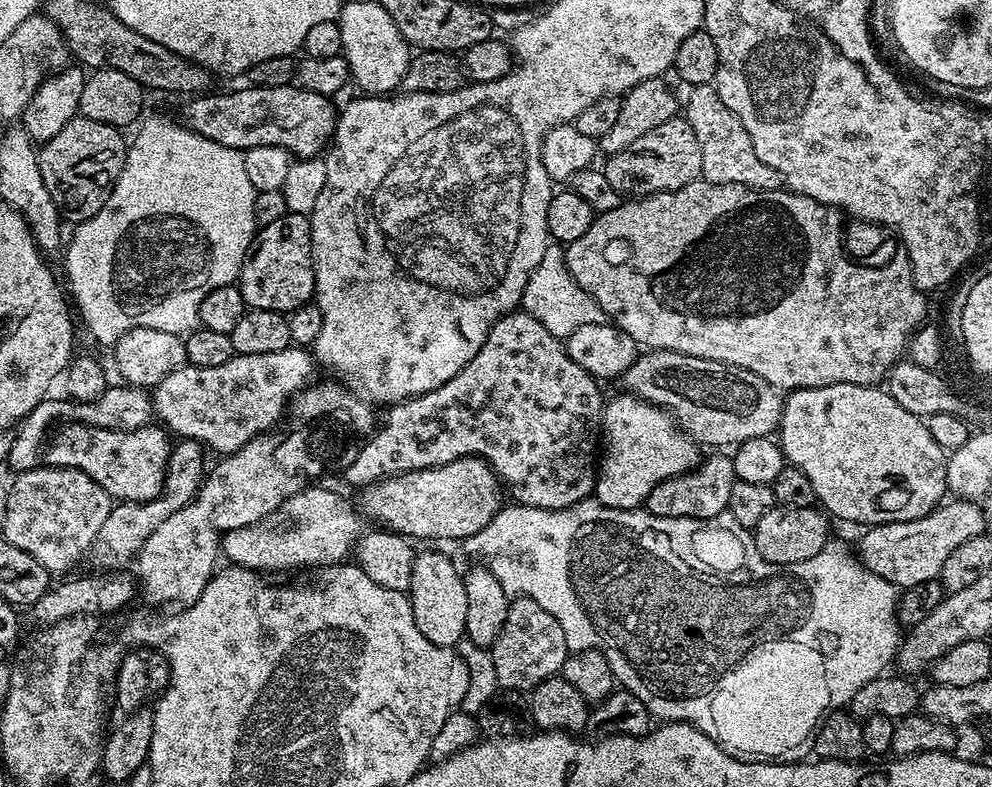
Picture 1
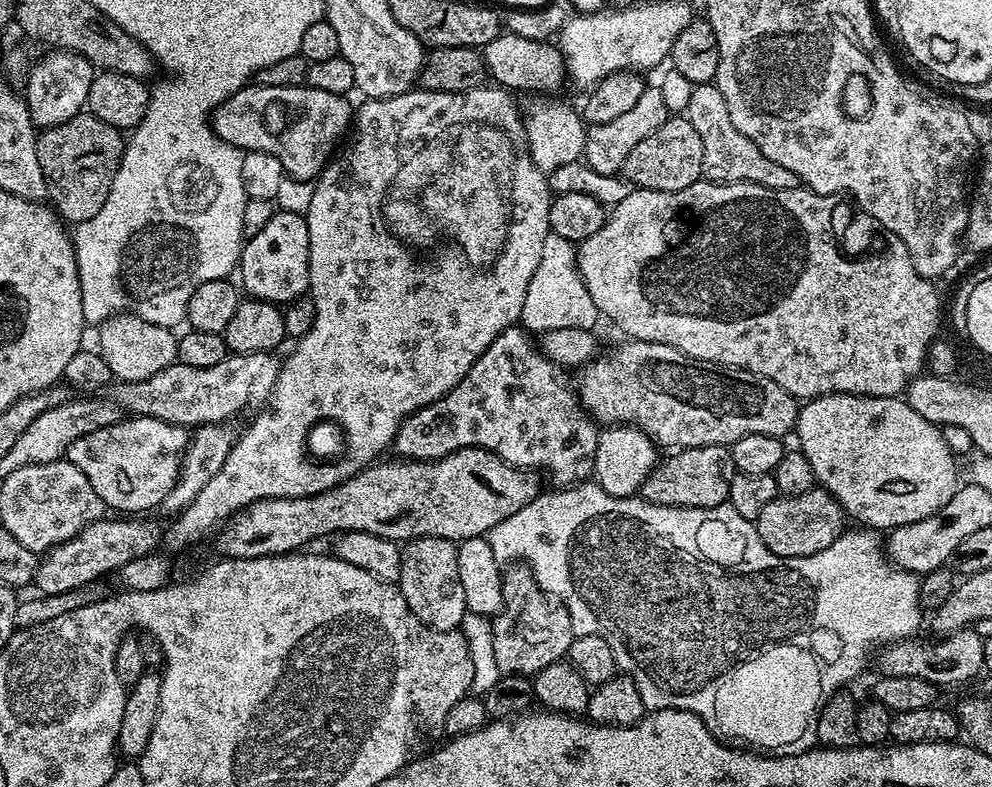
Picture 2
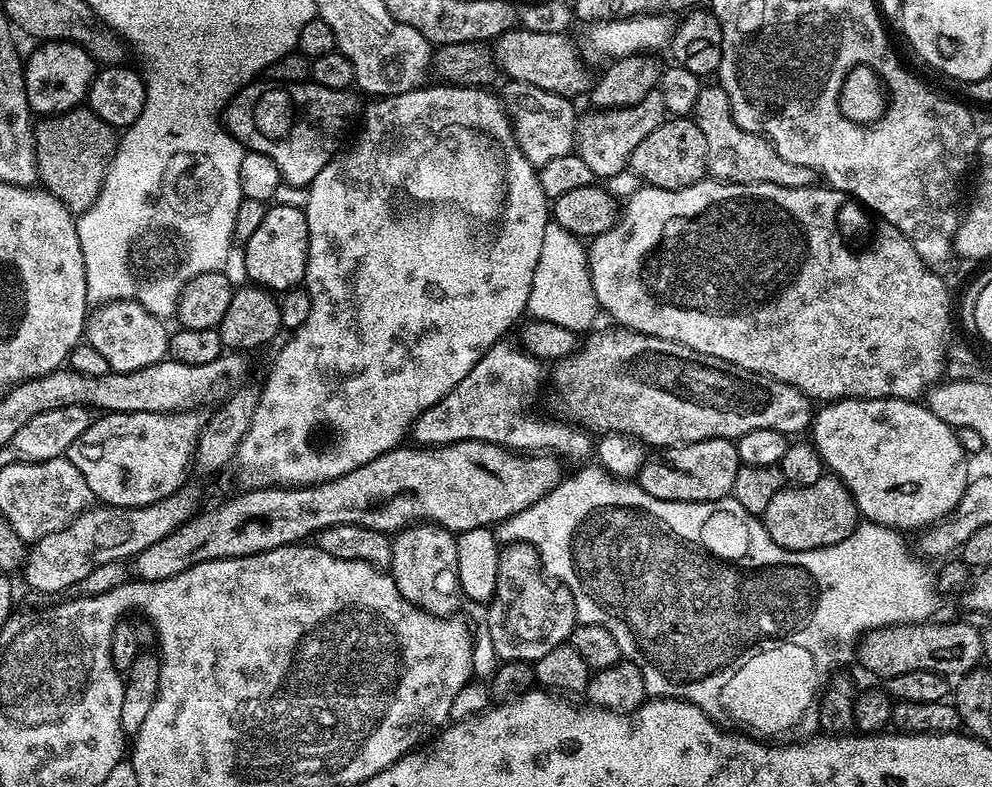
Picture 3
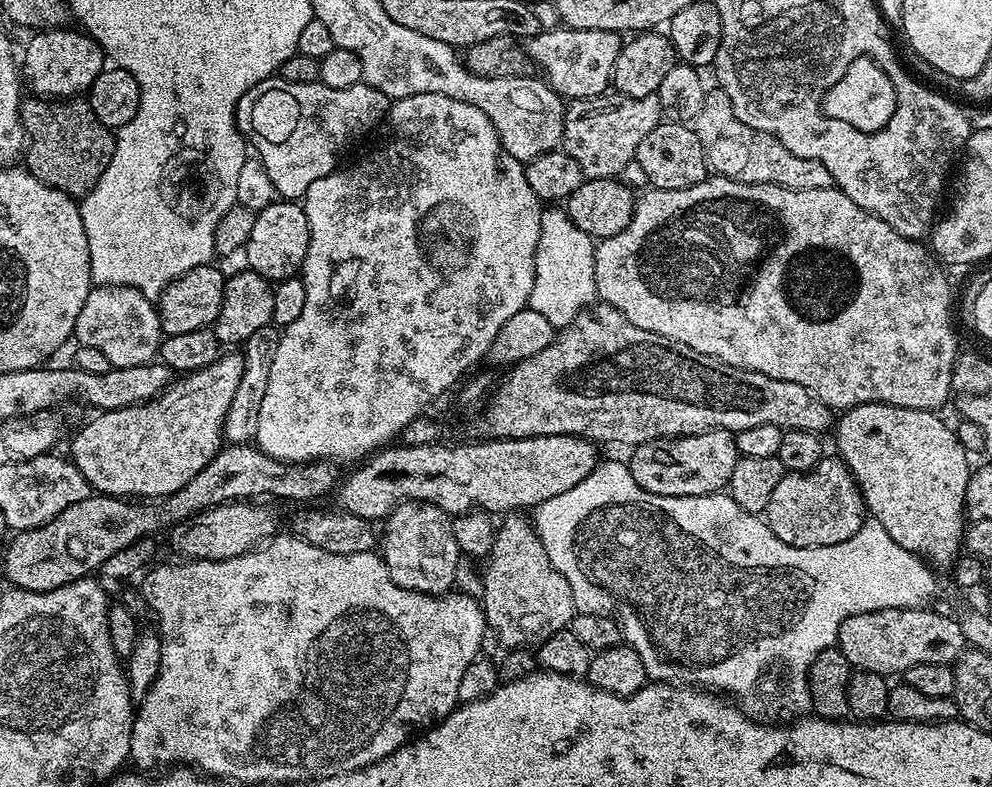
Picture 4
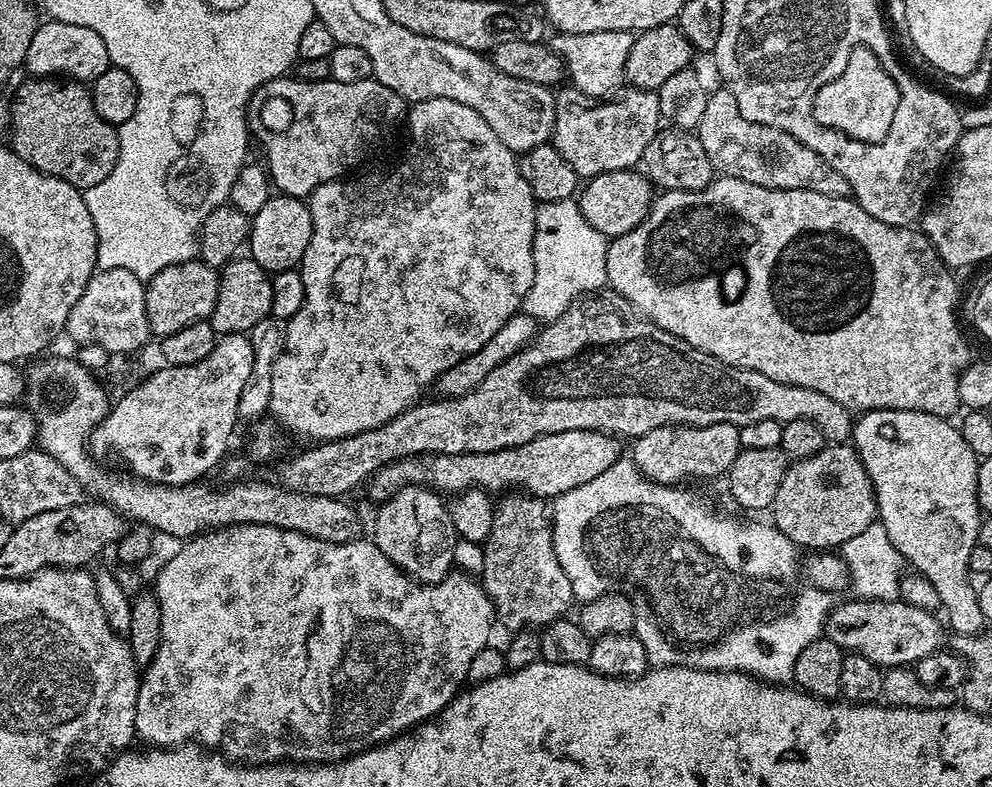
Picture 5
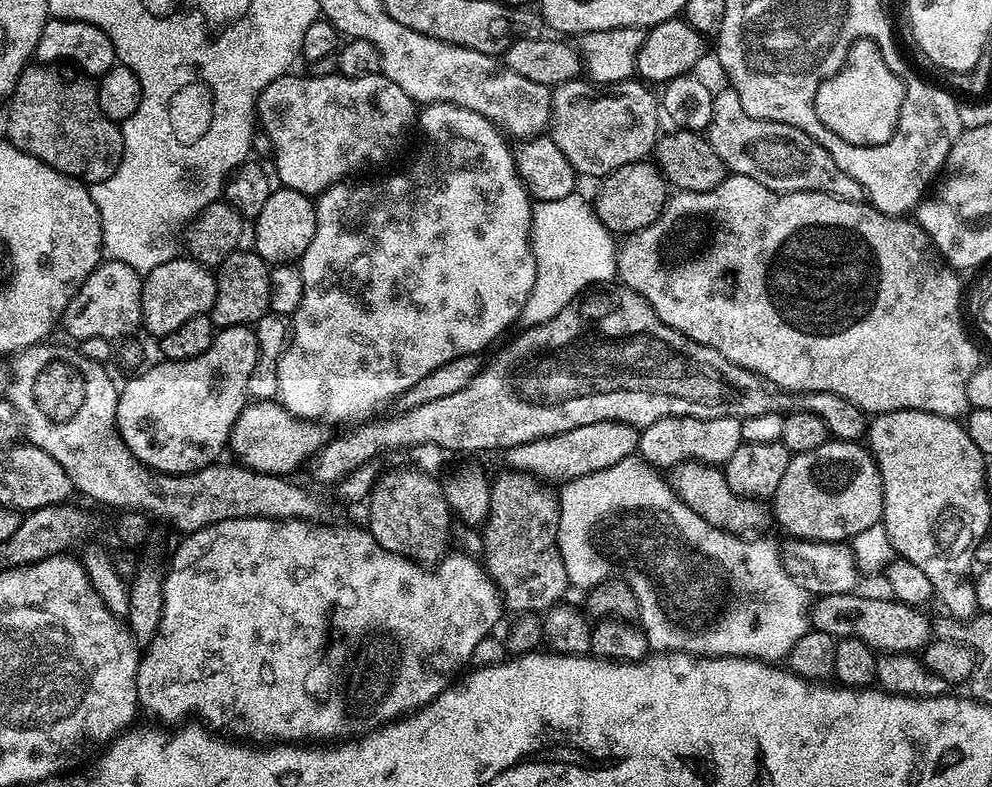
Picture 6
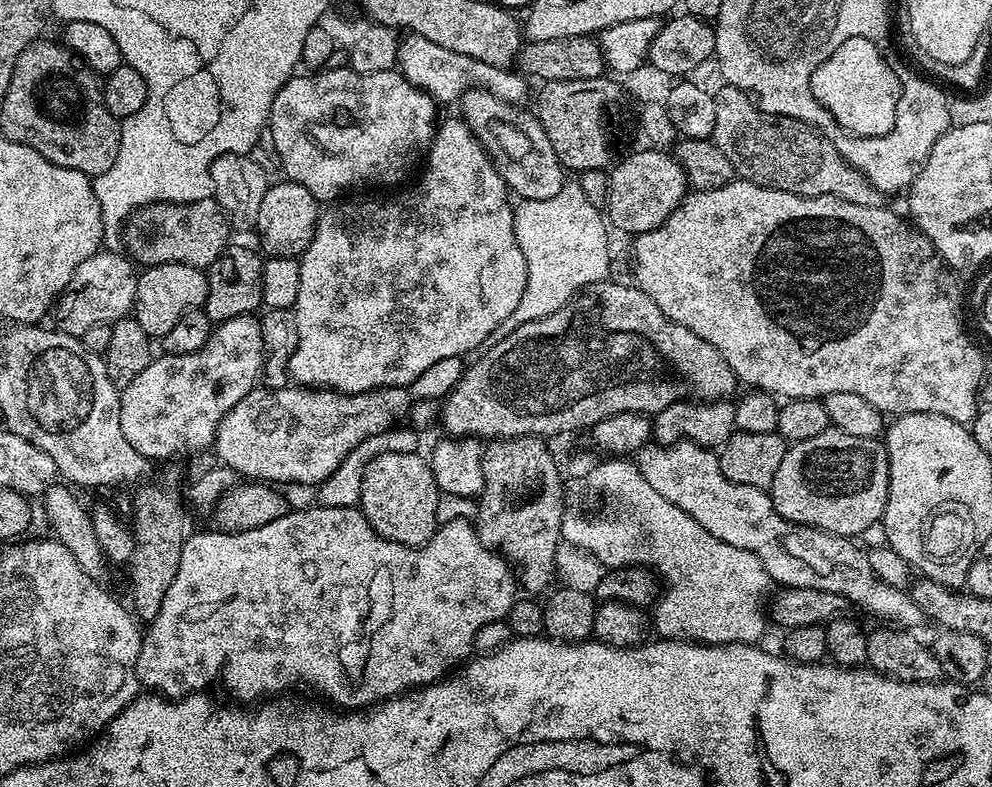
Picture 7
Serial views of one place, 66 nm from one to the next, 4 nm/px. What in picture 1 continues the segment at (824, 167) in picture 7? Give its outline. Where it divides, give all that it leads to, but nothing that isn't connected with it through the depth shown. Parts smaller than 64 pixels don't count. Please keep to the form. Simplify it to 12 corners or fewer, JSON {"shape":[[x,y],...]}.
{"shape":[[715,83],[693,84],[682,115],[702,176],[755,192],[781,187]]}

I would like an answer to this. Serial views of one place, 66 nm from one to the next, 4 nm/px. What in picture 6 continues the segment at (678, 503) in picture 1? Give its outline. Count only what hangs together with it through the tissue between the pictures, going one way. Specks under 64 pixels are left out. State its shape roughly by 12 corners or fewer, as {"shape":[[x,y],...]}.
{"shape":[[663,416],[640,429],[638,455],[657,470],[686,460],[722,466],[738,420]]}

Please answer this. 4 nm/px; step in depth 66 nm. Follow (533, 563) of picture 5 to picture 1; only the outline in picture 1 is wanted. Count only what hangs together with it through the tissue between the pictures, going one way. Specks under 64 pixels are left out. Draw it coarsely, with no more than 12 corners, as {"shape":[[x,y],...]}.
{"shape":[[508,605],[490,646],[497,685],[531,693],[570,654],[554,614]]}

